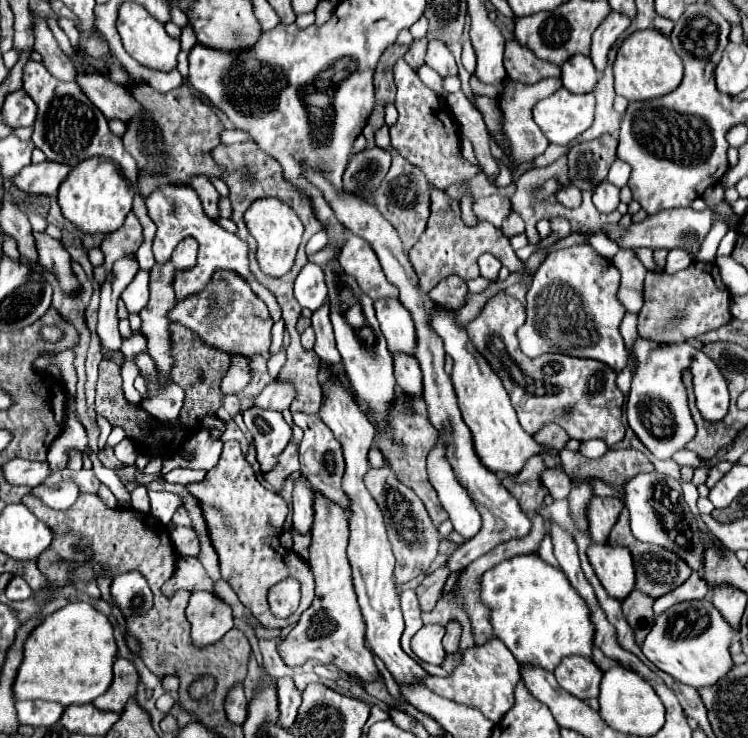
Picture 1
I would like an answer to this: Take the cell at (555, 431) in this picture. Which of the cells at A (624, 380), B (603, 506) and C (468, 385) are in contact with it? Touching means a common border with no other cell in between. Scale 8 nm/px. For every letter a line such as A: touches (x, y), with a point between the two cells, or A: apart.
A: apart
B: apart
C: touches (536, 440)

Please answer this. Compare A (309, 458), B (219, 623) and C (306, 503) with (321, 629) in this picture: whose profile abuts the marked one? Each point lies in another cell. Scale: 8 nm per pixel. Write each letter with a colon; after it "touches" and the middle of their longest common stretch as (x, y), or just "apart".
A: touches (330, 499)
B: apart
C: touches (312, 510)

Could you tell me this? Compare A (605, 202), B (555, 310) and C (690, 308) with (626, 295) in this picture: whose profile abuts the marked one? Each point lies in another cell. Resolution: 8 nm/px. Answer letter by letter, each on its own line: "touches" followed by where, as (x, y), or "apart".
A: apart
B: touches (619, 286)
C: touches (642, 292)

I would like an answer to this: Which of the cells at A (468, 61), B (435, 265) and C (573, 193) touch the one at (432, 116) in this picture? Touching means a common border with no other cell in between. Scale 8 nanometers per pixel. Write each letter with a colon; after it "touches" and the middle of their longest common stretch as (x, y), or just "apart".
A: apart
B: touches (438, 188)
C: apart

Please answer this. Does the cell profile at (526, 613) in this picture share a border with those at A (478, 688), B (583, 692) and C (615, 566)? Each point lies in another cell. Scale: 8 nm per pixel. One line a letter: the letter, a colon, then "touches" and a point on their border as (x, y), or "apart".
A: touches (509, 650)
B: touches (571, 655)
C: apart

